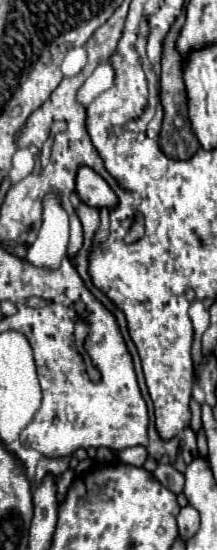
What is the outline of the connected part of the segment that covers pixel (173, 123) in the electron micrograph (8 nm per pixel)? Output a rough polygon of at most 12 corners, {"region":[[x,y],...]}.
{"region":[[173,23],[161,55],[161,151],[191,159],[199,143],[189,127]]}

